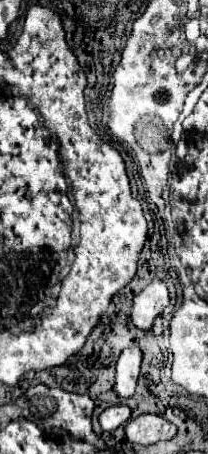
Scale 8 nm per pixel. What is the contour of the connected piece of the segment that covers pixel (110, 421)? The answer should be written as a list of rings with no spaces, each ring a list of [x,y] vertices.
[[[123,404],[111,406],[111,408],[101,412],[99,424],[101,424],[103,430],[115,430],[115,428],[123,426],[129,420],[129,416],[131,416],[131,408],[129,406],[123,406]]]

